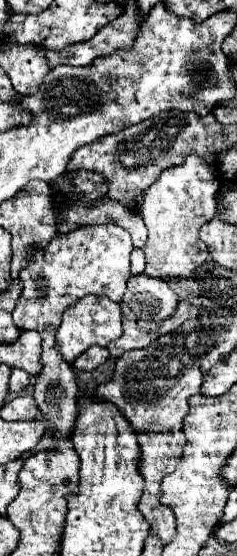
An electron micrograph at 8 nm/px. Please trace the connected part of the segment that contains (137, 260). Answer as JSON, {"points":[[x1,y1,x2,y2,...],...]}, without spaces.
{"points":[[132,250,132,276,144,274,144,252,142,250]]}

